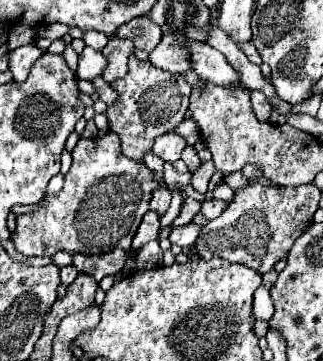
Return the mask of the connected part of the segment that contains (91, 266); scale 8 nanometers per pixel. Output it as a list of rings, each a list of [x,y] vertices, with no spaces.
[[[114,250],[114,252],[108,252],[108,254],[102,254],[102,256],[84,256],[84,254],[76,254],[72,256],[74,258],[74,266],[84,272],[84,274],[90,274],[94,276],[98,282],[104,278],[104,276],[110,276],[110,274],[118,274],[126,260],[132,256],[132,252],[126,252],[126,250]]]

